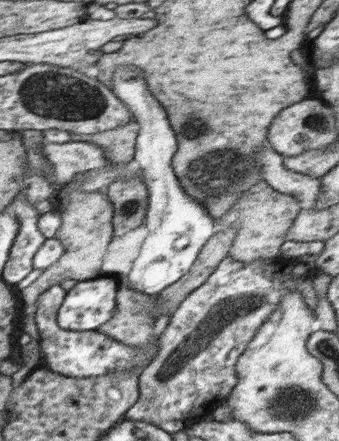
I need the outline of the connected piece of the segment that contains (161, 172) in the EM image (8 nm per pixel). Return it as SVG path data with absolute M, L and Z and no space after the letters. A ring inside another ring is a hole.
M123 65L113 71L111 79L114 86L111 91L128 107L139 123L134 159L139 162L142 181L149 191L148 213L145 213L149 234L131 271L124 277L129 283L129 289L145 295L158 295L191 269L203 245L215 234L215 223L209 211L183 191L173 173L170 164L177 152L177 139L166 112L148 91L149 87L144 81L145 73L135 65Z

